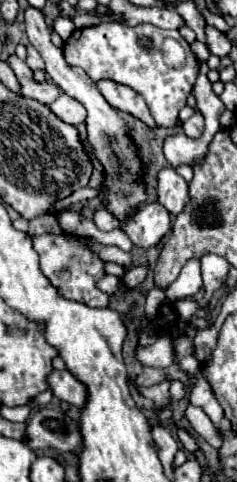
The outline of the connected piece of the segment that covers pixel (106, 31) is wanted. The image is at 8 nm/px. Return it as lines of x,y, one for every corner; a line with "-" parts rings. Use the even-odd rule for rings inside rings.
98,24
90,28
78,28
72,32
72,36
64,44
64,58
68,64
82,68
94,82
108,78
118,84
130,86
136,90
148,104
154,120
162,128
174,128
178,124
178,112
186,106
186,98
192,92
192,86
196,82
198,70
196,70
196,56
192,54
188,42
180,36
178,30
162,30
152,24
140,24
136,28
126,24
-
138,36
148,36
154,44
152,50
144,50
138,44
-
164,38
178,40
186,50
186,64
182,68
170,68
164,62
162,56
162,42

